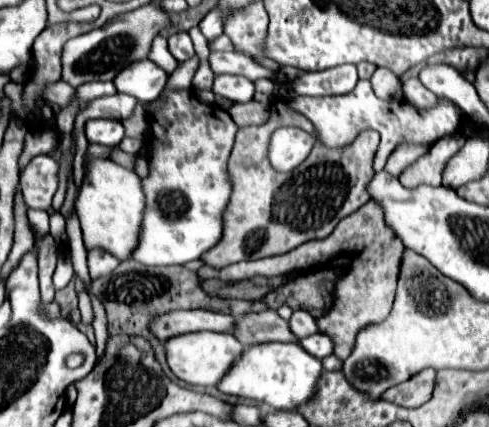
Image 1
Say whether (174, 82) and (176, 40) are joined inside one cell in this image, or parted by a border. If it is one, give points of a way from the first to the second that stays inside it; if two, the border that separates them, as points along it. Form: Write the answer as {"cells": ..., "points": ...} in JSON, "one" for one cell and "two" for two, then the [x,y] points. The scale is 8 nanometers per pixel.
{"cells":"two","points":[[178,63],[184,62],[185,60],[189,60],[189,58],[191,56],[194,56],[196,53]]}

